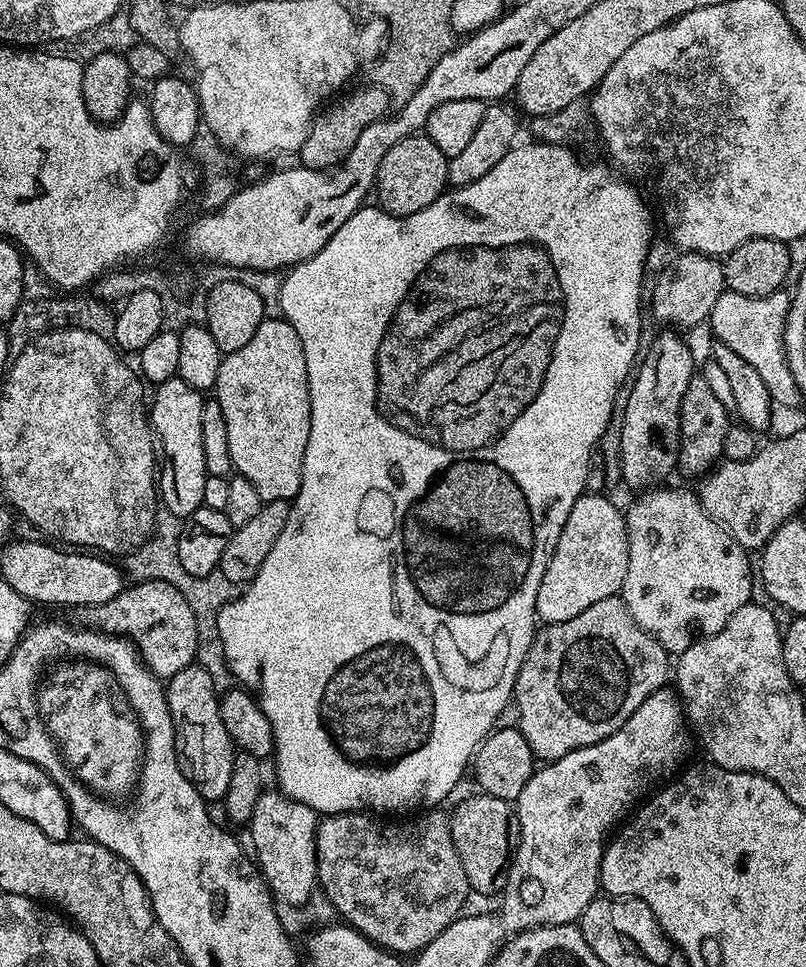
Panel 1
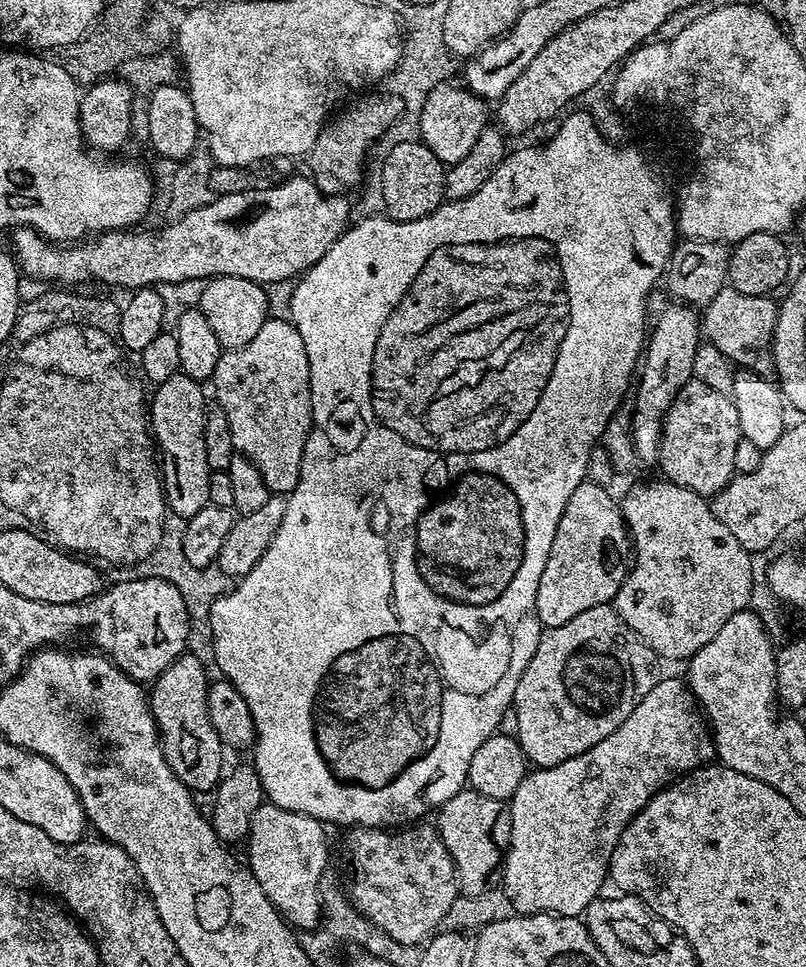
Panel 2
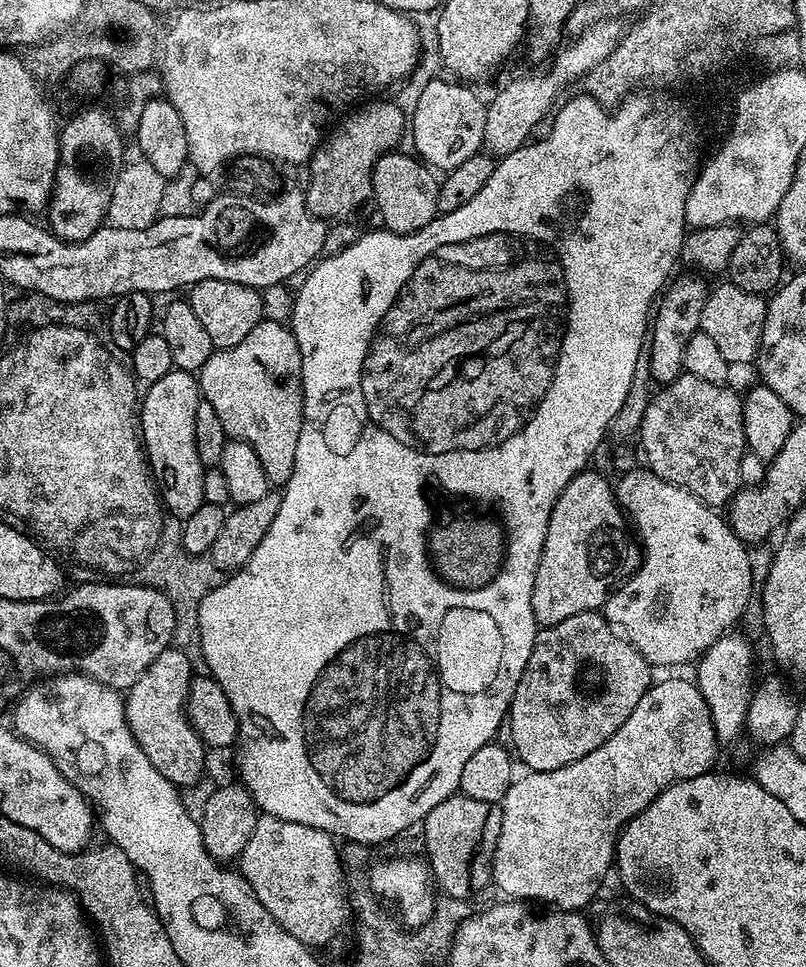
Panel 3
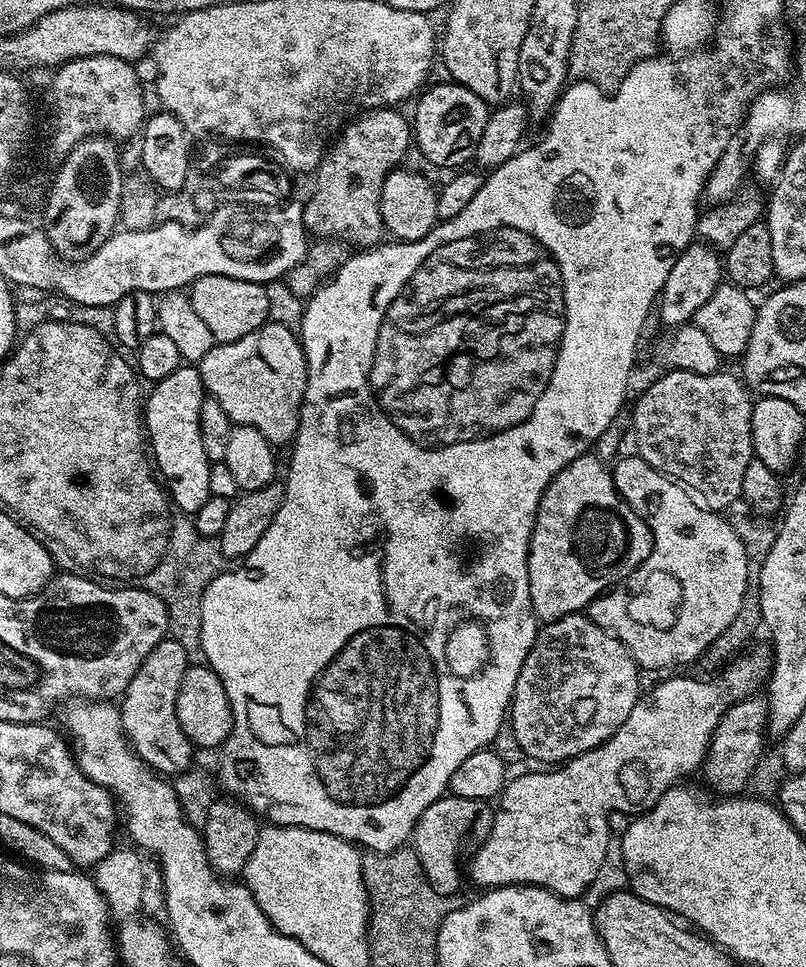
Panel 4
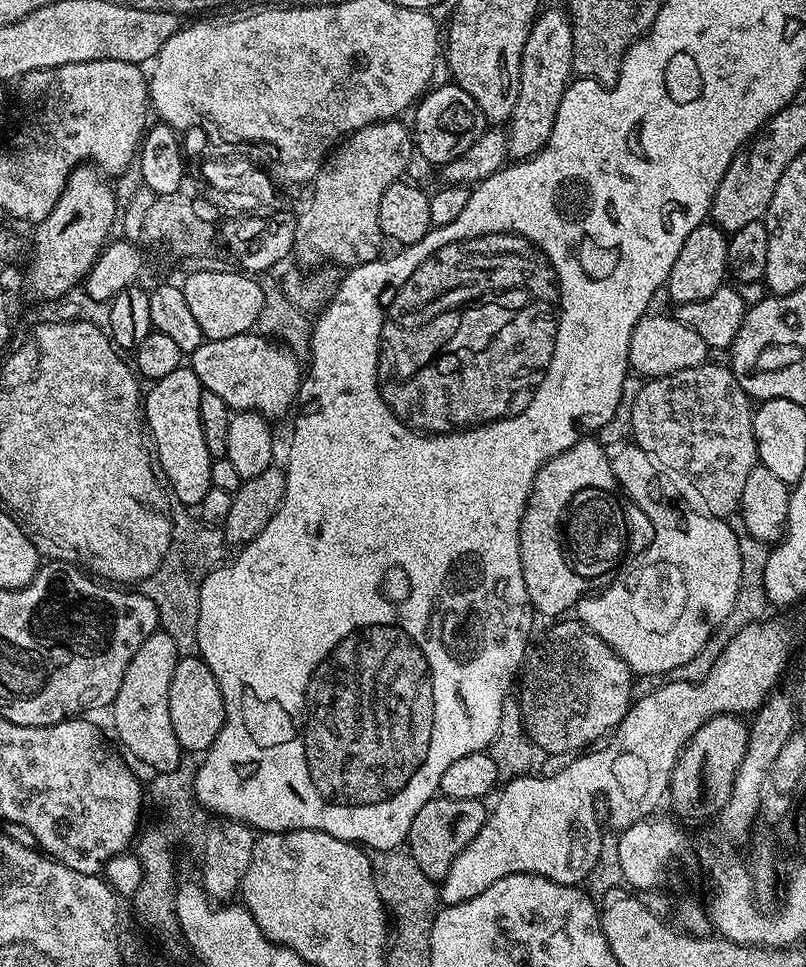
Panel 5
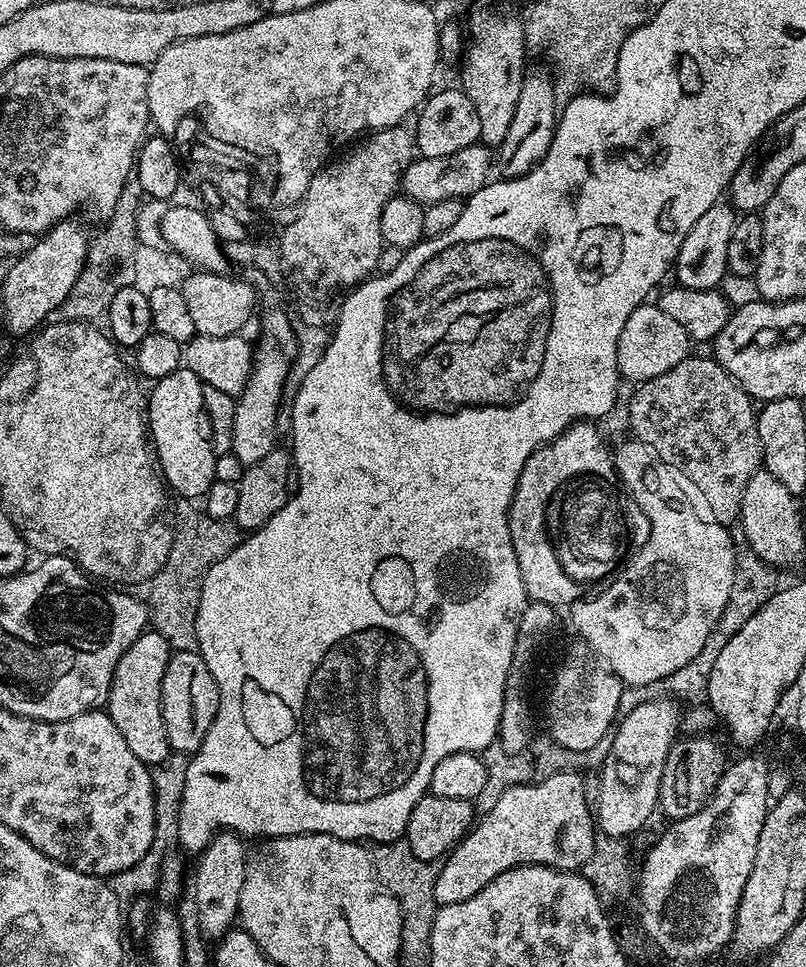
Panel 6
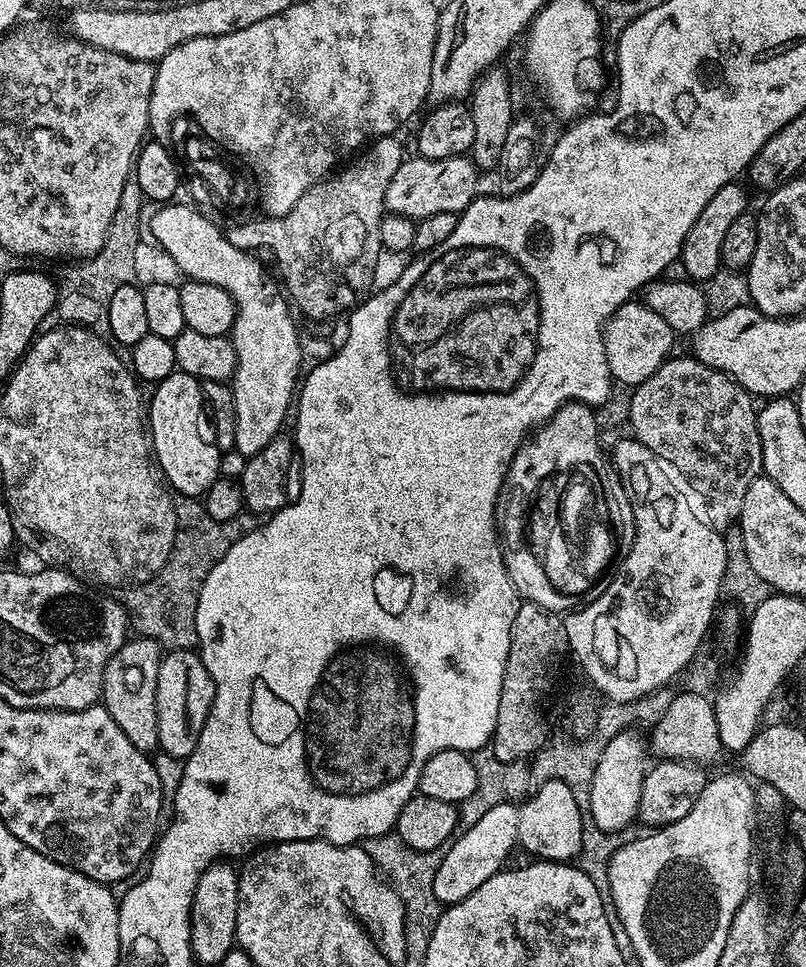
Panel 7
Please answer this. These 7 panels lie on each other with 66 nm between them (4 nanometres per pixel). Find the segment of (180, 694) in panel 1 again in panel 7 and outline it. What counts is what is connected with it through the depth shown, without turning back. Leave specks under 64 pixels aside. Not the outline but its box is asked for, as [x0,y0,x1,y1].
[102,635,162,754]

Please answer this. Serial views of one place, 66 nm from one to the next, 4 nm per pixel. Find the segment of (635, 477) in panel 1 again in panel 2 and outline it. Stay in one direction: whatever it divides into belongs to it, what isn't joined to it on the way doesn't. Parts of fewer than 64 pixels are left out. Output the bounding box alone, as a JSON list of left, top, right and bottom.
[630,302,702,461]

